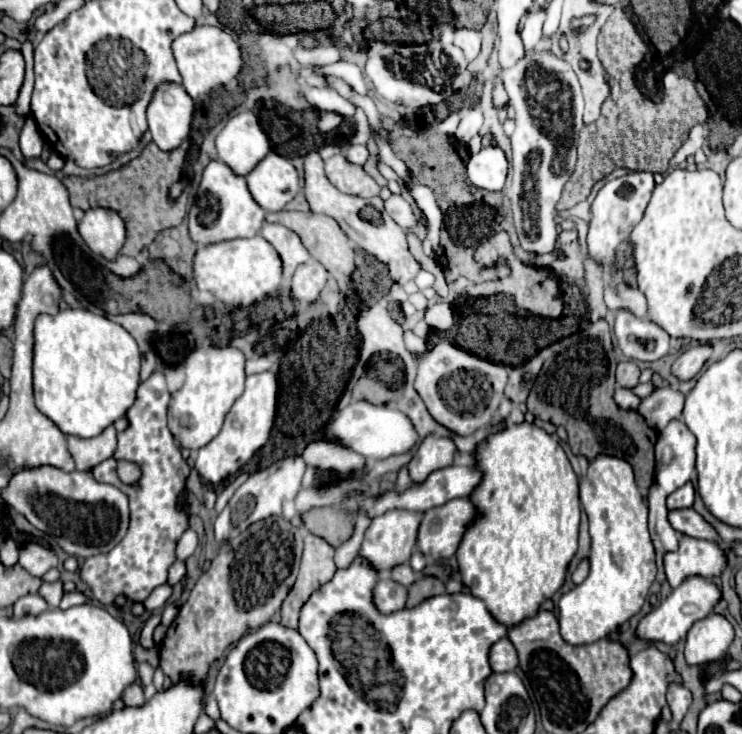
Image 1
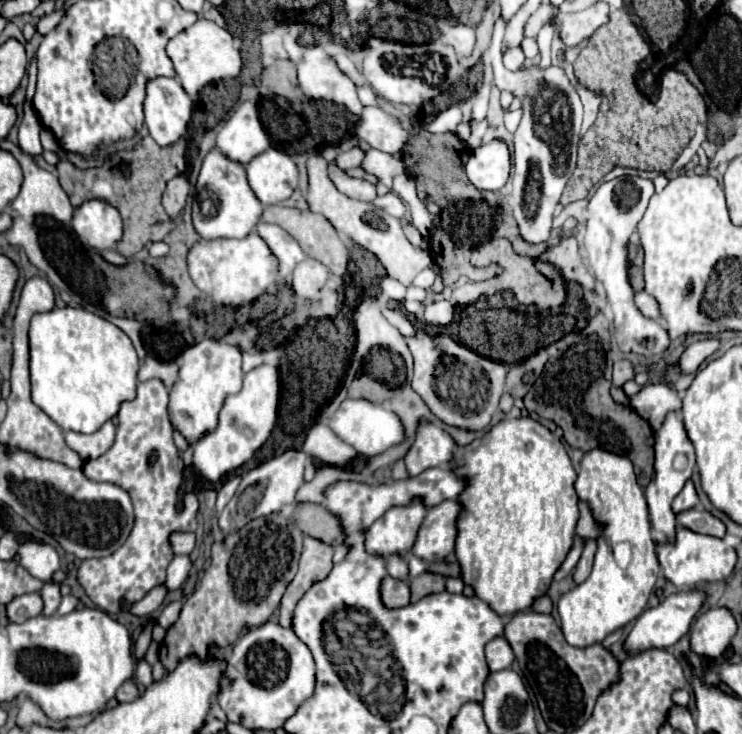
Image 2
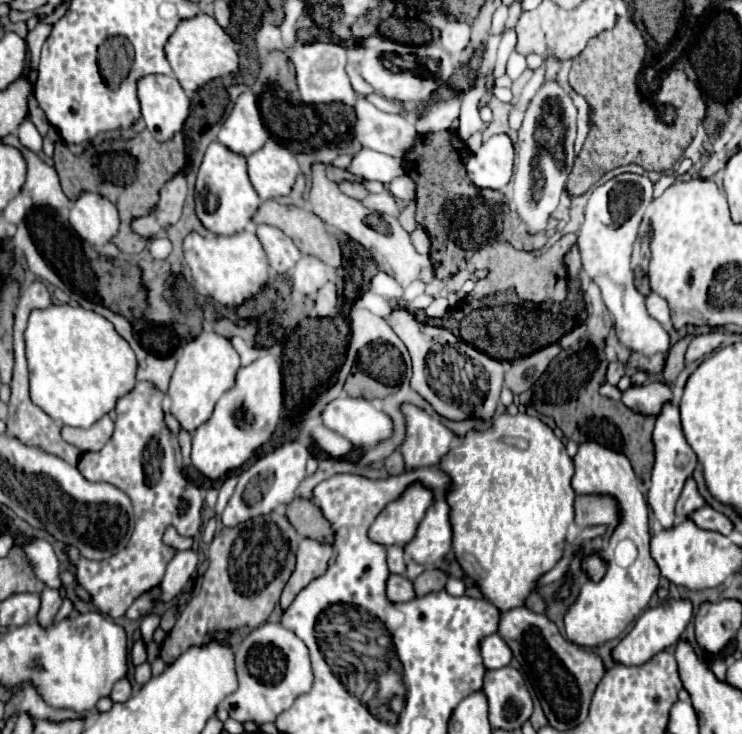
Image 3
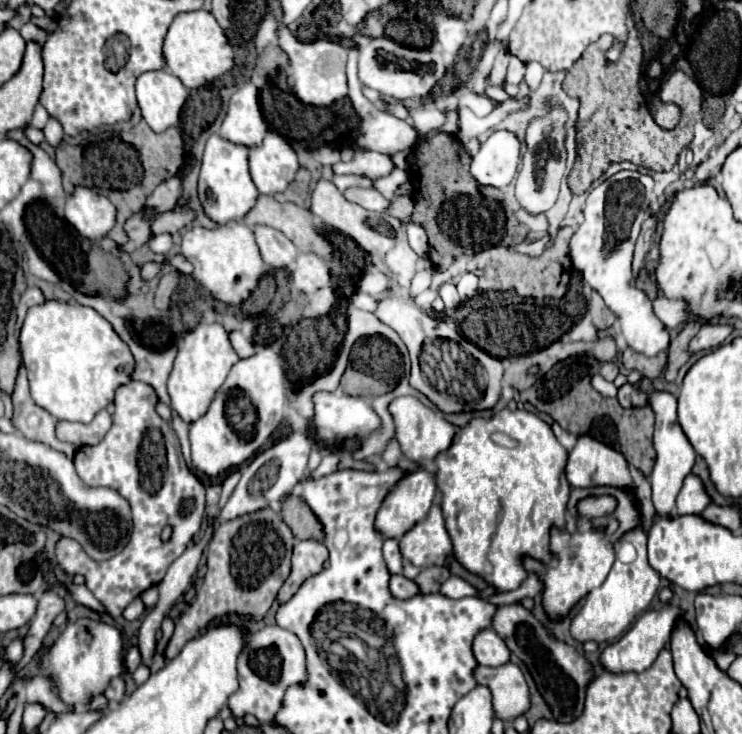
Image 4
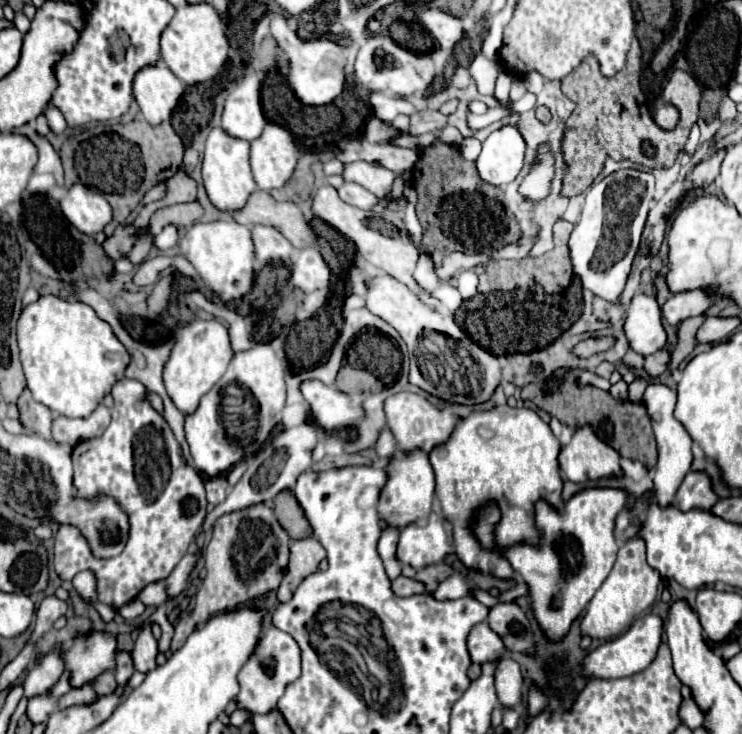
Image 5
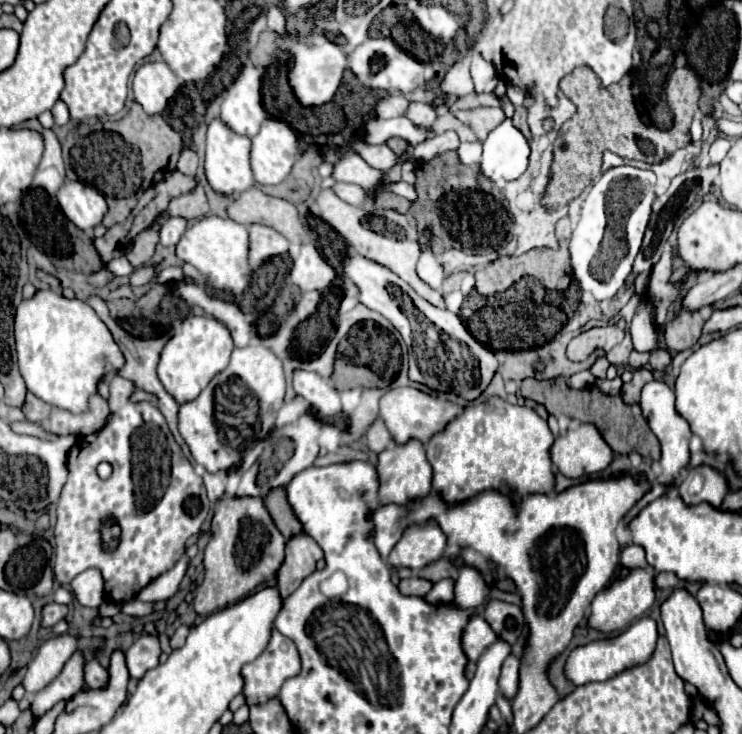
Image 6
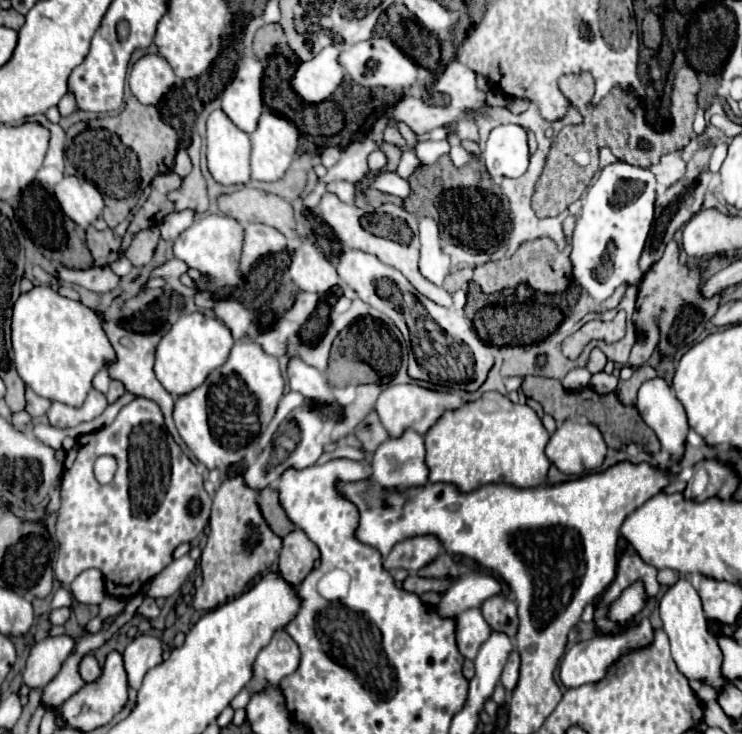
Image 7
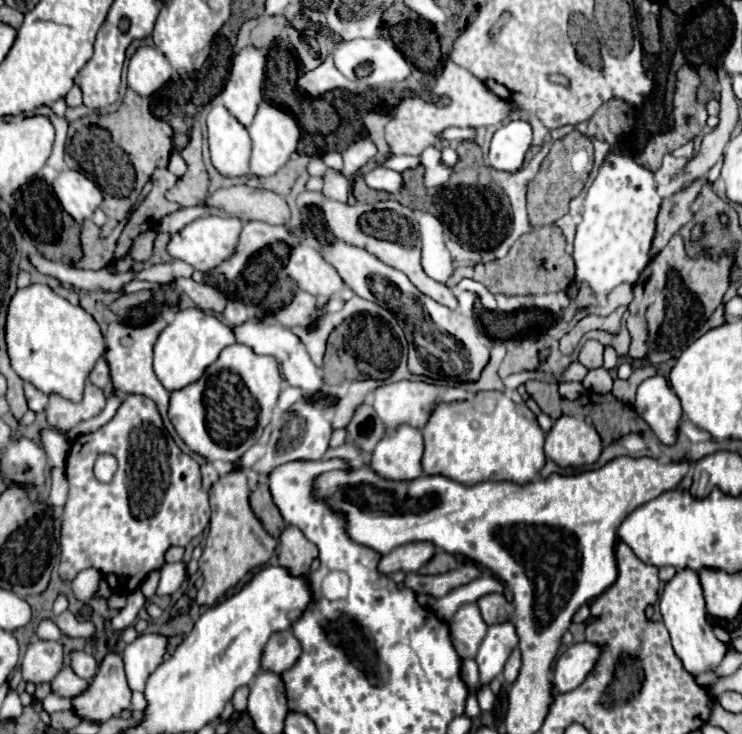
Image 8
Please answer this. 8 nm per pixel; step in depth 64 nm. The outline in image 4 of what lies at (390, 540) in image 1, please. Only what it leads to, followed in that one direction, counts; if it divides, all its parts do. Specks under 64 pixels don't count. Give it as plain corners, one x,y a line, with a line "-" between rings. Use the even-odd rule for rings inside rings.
416,466
416,470
402,476
402,480
398,480
394,488
388,492
388,496
382,500
382,506
376,516
376,528
382,532
384,538
400,538
404,532
408,532
418,520
422,520
428,514
434,496
436,496
434,474
424,466

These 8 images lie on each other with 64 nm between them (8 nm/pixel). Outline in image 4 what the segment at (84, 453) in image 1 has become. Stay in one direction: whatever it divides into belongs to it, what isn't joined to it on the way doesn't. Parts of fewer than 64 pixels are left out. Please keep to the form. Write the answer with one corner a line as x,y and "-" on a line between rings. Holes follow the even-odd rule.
100,410
90,424
60,420
56,422
56,438
62,442
70,442
76,448
80,448
82,444
98,444
102,436
108,432
110,424
112,424
112,418
108,410

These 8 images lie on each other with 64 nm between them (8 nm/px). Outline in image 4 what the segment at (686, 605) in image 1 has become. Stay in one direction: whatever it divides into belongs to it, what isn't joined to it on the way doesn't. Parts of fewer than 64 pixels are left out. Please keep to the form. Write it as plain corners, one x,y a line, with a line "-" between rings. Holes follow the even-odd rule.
666,606
662,610
648,610
642,616
638,616
634,626
620,640
616,640
614,644
610,644
602,650
602,654
600,654
602,668
608,672
614,672
614,674
644,672
646,668
650,668
652,662
656,660
658,652
670,640
670,634
672,634
672,628
674,628
678,616
684,616
684,612
682,612
682,608
676,608
676,606

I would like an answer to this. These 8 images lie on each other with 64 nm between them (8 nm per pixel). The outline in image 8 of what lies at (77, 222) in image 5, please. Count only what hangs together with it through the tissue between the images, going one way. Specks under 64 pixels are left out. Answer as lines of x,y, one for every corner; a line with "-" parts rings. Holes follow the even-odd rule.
64,170
54,180
54,192
62,204
62,208
76,220
82,222
90,218
92,212
102,202
102,192
94,180
90,180
84,172

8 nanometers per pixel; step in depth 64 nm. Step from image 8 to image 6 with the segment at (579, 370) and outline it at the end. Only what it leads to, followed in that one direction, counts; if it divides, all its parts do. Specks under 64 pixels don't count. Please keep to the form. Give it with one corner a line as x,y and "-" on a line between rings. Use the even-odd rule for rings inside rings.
582,370
582,372
576,372
576,374
572,374
570,378
568,378
568,386
570,388
584,388
584,386
588,386
588,384
594,384
594,376
588,372
588,370

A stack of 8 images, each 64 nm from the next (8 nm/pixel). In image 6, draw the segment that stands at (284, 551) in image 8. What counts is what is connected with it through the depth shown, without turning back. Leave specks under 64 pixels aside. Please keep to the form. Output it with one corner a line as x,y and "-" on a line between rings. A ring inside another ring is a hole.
304,532
286,542
286,558
278,570
278,588
282,598
288,598
302,580
316,570
316,562
322,556
320,546

